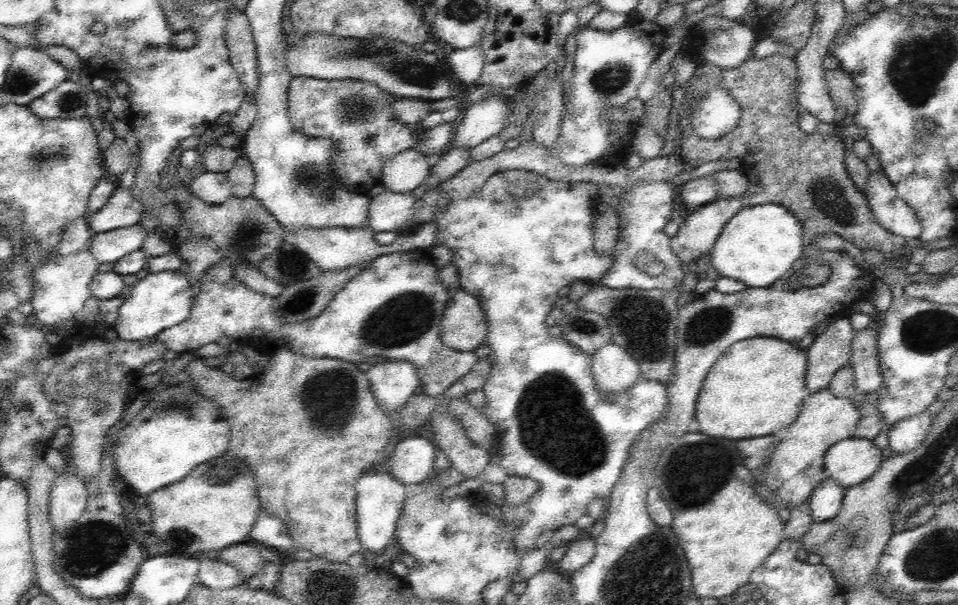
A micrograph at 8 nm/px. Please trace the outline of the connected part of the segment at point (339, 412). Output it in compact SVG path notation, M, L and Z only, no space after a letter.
M280 349L269 355L268 363L259 370L255 375L243 380L236 380L230 373L222 371L218 366L209 367L204 363L204 358L194 356L185 366L188 372L188 378L200 394L214 401L218 408L224 412L224 416L230 420L230 436L228 450L232 455L238 456L244 460L244 464L250 468L254 475L254 482L257 486L258 497L260 498L262 511L274 515L283 522L293 541L296 551L309 550L314 556L325 558L329 562L347 562L353 554L363 552L357 538L357 511L356 511L356 481L366 472L369 471L372 464L384 463L386 460L384 452L388 441L392 436L393 423L390 422L390 416L378 405L367 376L364 376L362 370L358 370L354 364L335 358L308 358L300 356L290 349Z

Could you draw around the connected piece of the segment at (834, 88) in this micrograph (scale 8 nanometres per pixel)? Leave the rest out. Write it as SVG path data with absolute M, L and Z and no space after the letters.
M837 67L825 72L826 85L836 108L846 108L849 117L855 114L858 100L855 94L854 80L844 69Z

